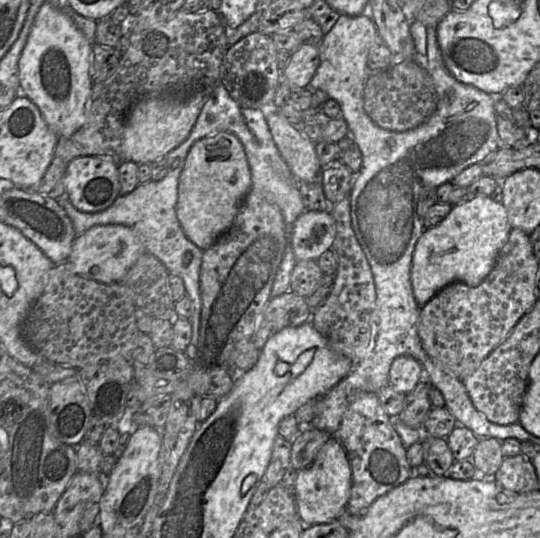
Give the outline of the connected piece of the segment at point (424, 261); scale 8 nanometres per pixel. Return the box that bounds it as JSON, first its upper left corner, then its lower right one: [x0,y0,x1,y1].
[410,196,511,307]

